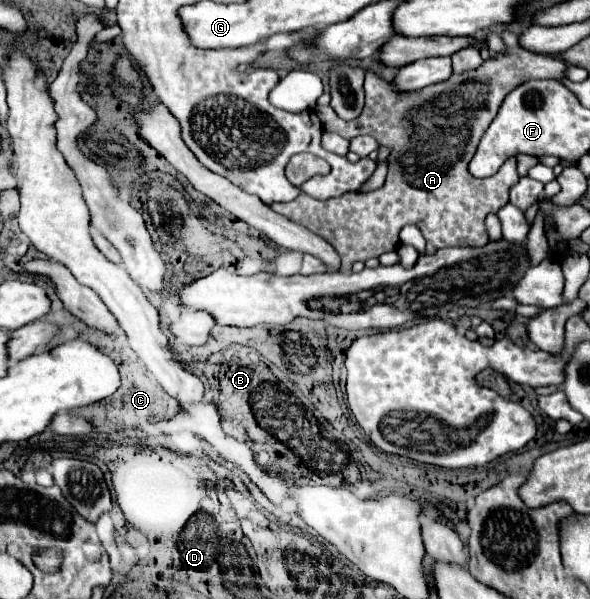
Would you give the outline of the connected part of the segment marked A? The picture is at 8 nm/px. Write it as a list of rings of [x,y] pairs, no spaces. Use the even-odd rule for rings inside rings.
[[[505,29],[501,33],[501,39],[507,47],[505,53],[499,53],[497,57],[489,57],[477,69],[471,69],[465,73],[453,73],[447,81],[429,85],[419,91],[395,93],[389,89],[387,81],[379,79],[375,73],[367,73],[365,75],[365,109],[353,121],[339,123],[339,117],[335,115],[335,111],[331,107],[315,107],[319,113],[319,119],[323,121],[323,127],[327,131],[335,131],[345,139],[351,139],[357,135],[371,135],[377,139],[379,147],[389,147],[391,153],[387,157],[389,171],[387,171],[385,185],[381,189],[375,189],[369,193],[345,193],[341,197],[327,199],[327,201],[299,195],[297,199],[293,199],[289,203],[273,203],[271,209],[277,213],[283,213],[287,219],[307,227],[315,235],[329,241],[335,247],[335,251],[339,253],[341,271],[345,271],[345,273],[351,271],[351,265],[355,261],[367,261],[371,257],[379,257],[381,253],[395,251],[399,247],[399,231],[405,225],[417,225],[421,229],[421,233],[427,241],[429,255],[433,255],[435,251],[439,251],[443,247],[481,247],[481,245],[485,245],[489,239],[487,239],[483,221],[489,213],[497,213],[503,205],[509,203],[509,189],[519,181],[517,161],[515,161],[515,157],[507,159],[503,163],[503,167],[487,179],[471,177],[471,173],[467,171],[467,165],[469,165],[471,157],[475,155],[475,149],[477,149],[483,133],[487,131],[489,123],[497,115],[507,93],[511,93],[517,85],[521,85],[529,79],[547,79],[547,77],[565,79],[565,71],[567,71],[567,65],[555,57],[533,55],[533,53],[527,53],[525,49],[519,49],[519,45],[515,41],[515,33],[511,33],[509,29]]]

